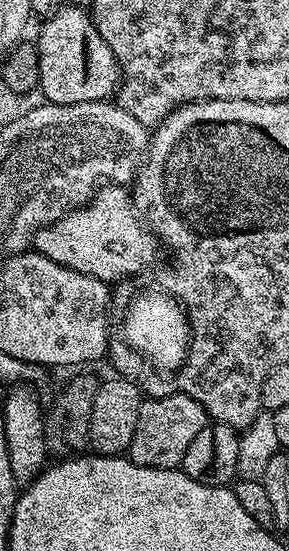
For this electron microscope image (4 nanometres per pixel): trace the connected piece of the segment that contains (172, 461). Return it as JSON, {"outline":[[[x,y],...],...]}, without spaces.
{"outline":[[[168,395],[160,398],[145,398],[138,413],[138,429],[134,429],[134,437],[126,452],[127,458],[138,465],[147,467],[180,467],[182,457],[186,457],[186,449],[190,449],[190,441],[202,433],[210,420],[204,407],[189,395]]]}

